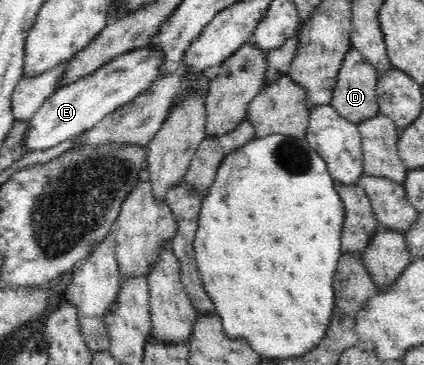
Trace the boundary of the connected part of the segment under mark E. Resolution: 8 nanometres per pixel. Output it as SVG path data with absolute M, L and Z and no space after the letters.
M153 47L136 49L127 55L117 56L103 68L93 74L83 76L57 90L42 104L28 120L28 129L24 136L24 148L30 152L53 148L61 142L67 142L82 132L93 128L105 116L115 112L126 102L147 90L160 75L162 67L161 51Z

